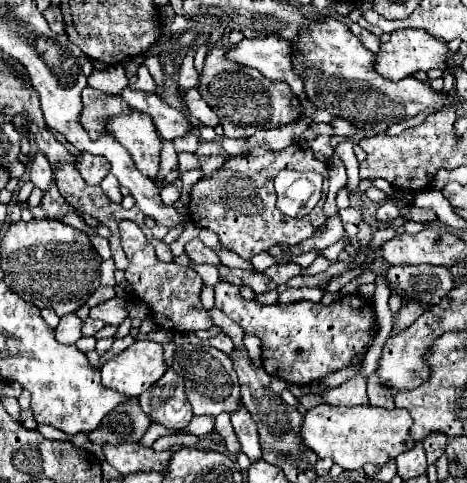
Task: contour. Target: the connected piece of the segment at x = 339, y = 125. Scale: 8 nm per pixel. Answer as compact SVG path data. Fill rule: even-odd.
M336 116L336 118L330 122L330 126L334 128L334 134L338 134L338 136L350 136L350 134L356 134L356 132L358 132L356 126L352 126L348 120L344 120L344 118L340 118L340 116Z

